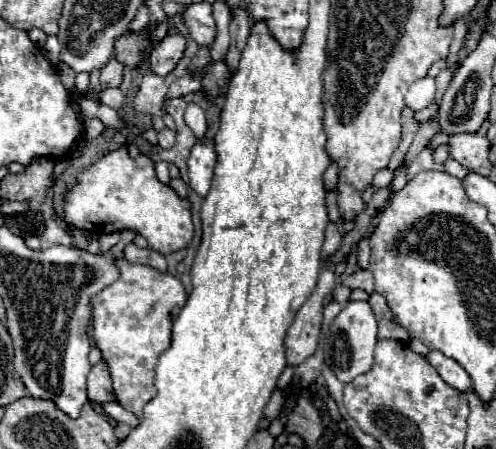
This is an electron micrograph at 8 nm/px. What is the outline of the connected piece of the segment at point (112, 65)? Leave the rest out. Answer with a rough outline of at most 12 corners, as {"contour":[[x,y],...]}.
{"contour":[[112,59],[102,71],[102,87],[118,87],[124,65]]}

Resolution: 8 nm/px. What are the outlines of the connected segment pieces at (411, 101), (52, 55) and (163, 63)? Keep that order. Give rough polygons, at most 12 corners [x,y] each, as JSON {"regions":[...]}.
{"regions":[[[434,77],[418,79],[406,93],[406,105],[422,111],[434,103]],[[50,35],[44,45],[44,55],[52,65],[58,65],[60,45],[56,35]],[[166,35],[150,53],[156,75],[174,71],[186,51],[184,35]]]}

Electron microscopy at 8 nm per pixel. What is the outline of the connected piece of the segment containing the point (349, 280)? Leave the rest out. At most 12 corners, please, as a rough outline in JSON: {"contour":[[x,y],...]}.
{"contour":[[358,269],[342,277],[350,289],[374,291],[374,279],[370,271]]}

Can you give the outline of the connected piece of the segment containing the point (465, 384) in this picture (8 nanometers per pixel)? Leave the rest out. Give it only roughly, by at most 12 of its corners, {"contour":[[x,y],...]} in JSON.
{"contour":[[440,351],[426,357],[440,377],[460,393],[472,391],[470,375]]}

